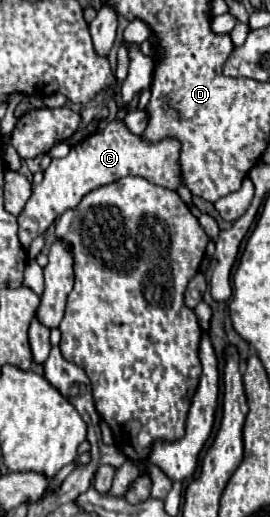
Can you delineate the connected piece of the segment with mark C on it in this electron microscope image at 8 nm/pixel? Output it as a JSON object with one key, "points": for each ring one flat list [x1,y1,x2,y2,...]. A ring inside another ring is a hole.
{"points":[[111,121,103,131,93,133,79,145,71,147,69,155,63,159,51,159,51,165,43,171,41,185,33,187,33,195,29,197,27,205,23,207,23,213,17,215,19,231,17,237,23,247,29,247,29,243,43,235,47,227,67,209,75,209,83,195,89,191,115,183,121,177,133,175,143,177,149,183,161,185,165,189,177,189,181,185,181,169,179,169,179,153,181,143,175,139,163,139,159,143,147,143,143,137,131,133,125,125,125,121]]}

